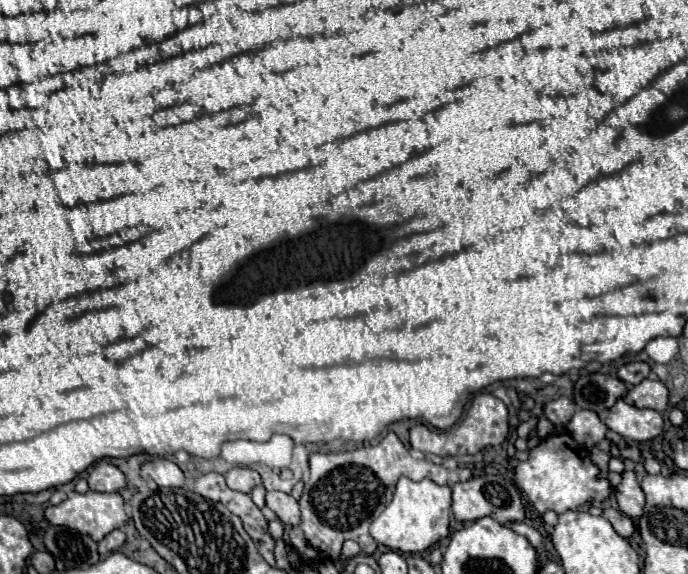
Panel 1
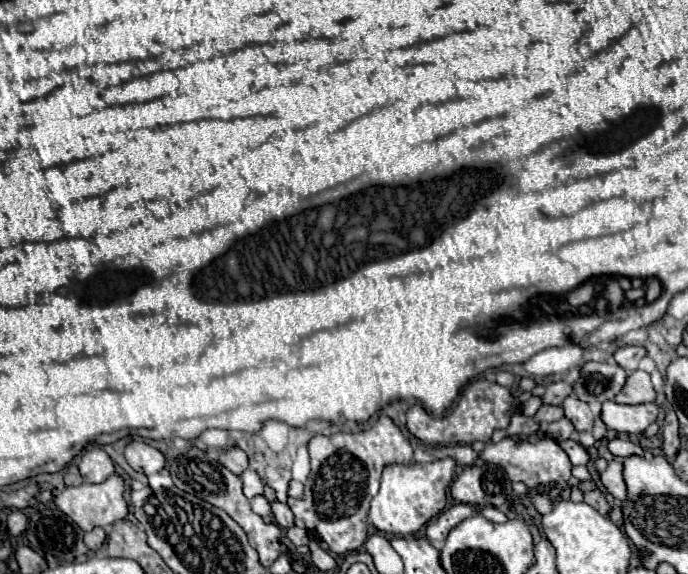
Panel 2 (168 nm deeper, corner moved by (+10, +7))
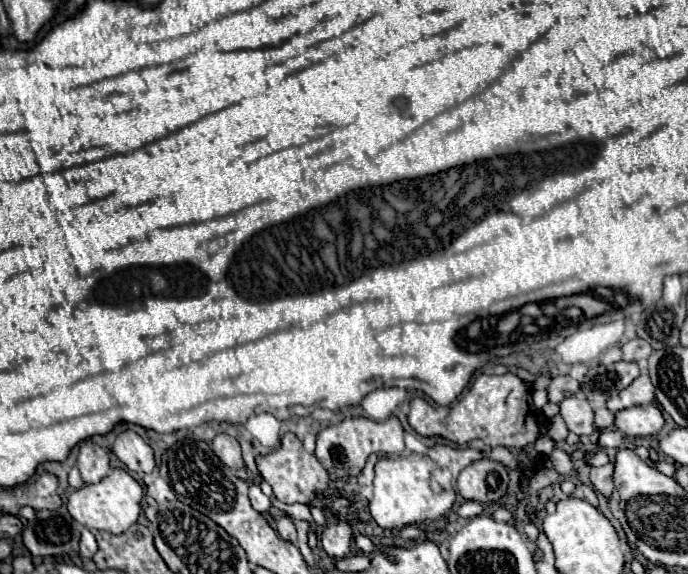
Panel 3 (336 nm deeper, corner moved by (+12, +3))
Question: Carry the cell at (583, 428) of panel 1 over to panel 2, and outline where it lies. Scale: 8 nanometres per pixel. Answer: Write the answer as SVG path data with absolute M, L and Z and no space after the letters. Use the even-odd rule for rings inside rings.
M570 395L570 397L566 397L562 407L564 407L564 415L574 423L576 431L592 431L594 415L592 415L588 403L578 401L578 397Z

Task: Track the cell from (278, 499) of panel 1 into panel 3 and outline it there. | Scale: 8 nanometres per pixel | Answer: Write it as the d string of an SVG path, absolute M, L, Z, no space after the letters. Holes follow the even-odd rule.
M286 515L280 517L280 519L276 521L276 531L278 531L278 535L280 535L282 539L296 543L296 527L294 527L294 523L292 523L290 517L286 517Z

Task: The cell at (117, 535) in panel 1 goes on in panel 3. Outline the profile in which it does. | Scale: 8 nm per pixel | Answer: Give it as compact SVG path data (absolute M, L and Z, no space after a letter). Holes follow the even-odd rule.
M84 529L82 539L80 539L80 555L82 557L94 557L96 551L98 551L98 545L96 545L96 539L94 539L92 531Z

